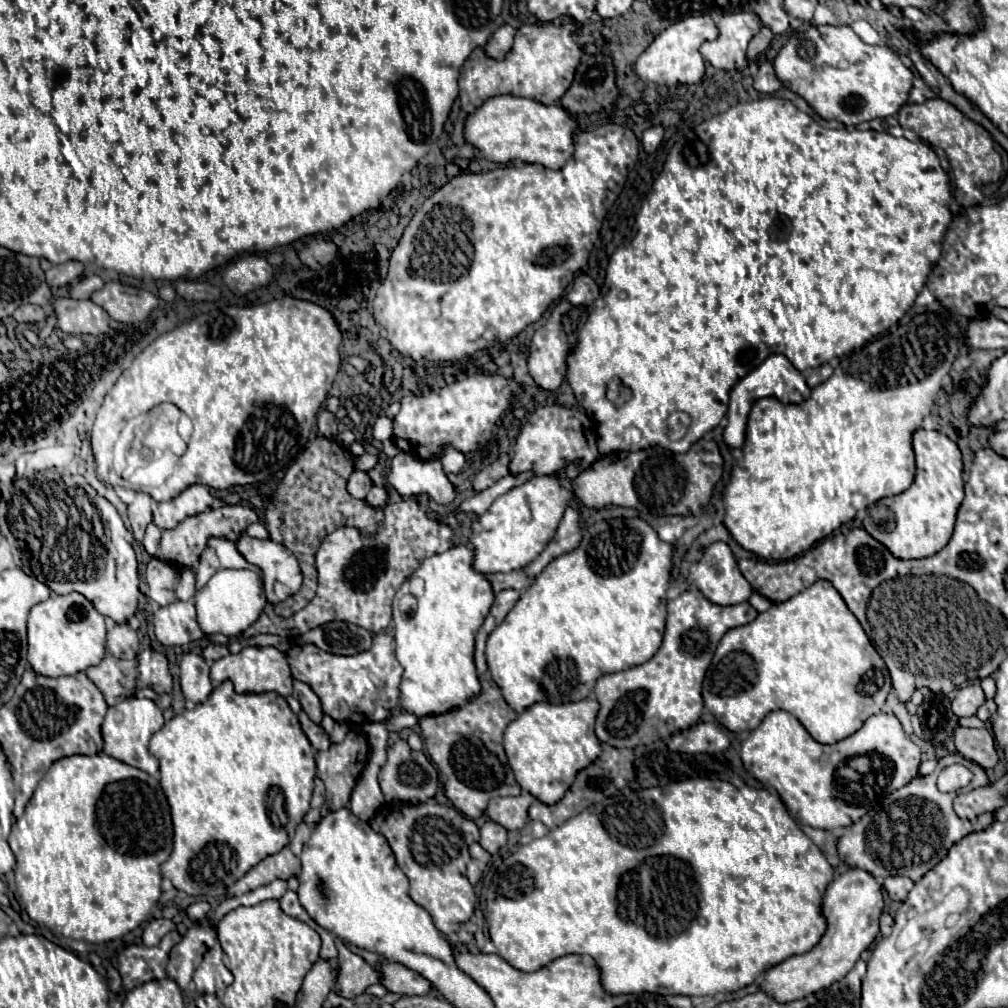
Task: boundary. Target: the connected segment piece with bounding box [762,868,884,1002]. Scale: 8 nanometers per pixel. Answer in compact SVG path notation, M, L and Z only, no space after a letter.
M850 868L848 872L840 874L828 884L824 894L822 914L828 920L828 928L822 940L810 952L790 956L788 960L766 970L762 990L778 1002L792 1002L842 980L848 974L848 970L856 964L860 954L880 934L882 912L884 912L882 884L870 872L864 872L862 868Z

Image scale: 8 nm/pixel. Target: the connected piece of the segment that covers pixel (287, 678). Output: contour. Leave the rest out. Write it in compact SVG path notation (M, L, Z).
M250 646L250 648L244 648L238 654L228 654L226 658L216 660L212 664L210 678L214 682L230 680L234 684L236 692L240 692L240 694L246 694L246 692L250 692L250 694L276 692L280 696L290 696L292 694L292 682L294 682L290 668L288 668L288 662L286 662L286 656L272 646L266 646L266 648Z

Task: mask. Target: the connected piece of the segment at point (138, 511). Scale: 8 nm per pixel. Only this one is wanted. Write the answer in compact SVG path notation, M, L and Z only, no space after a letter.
M138 492L134 502L128 506L128 520L132 526L134 538L138 542L142 542L146 526L152 522L152 506L154 506L154 500L144 492Z

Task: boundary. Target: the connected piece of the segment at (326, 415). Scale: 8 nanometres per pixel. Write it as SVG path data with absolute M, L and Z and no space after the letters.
M322 408L322 410L318 412L318 428L320 428L320 432L322 432L326 438L334 440L334 438L336 438L336 434L338 434L336 416L334 416L332 412L328 412L326 408Z

